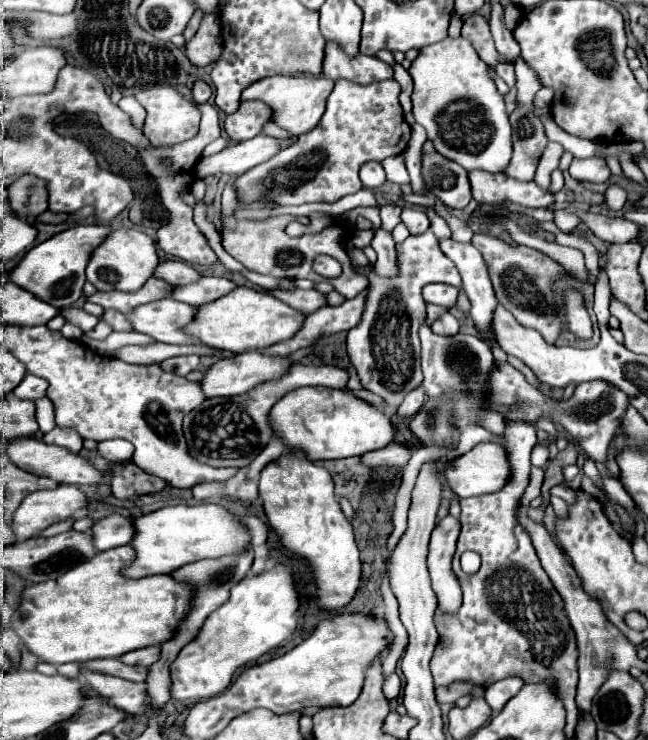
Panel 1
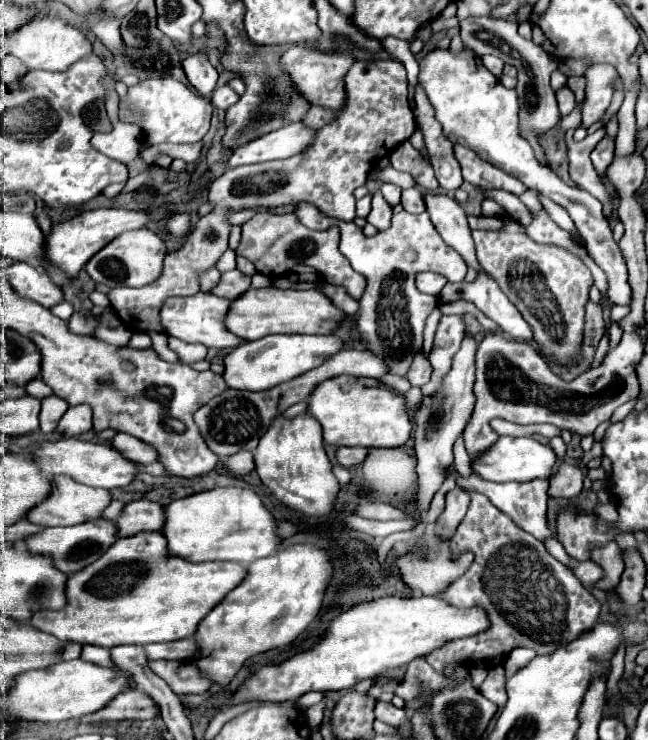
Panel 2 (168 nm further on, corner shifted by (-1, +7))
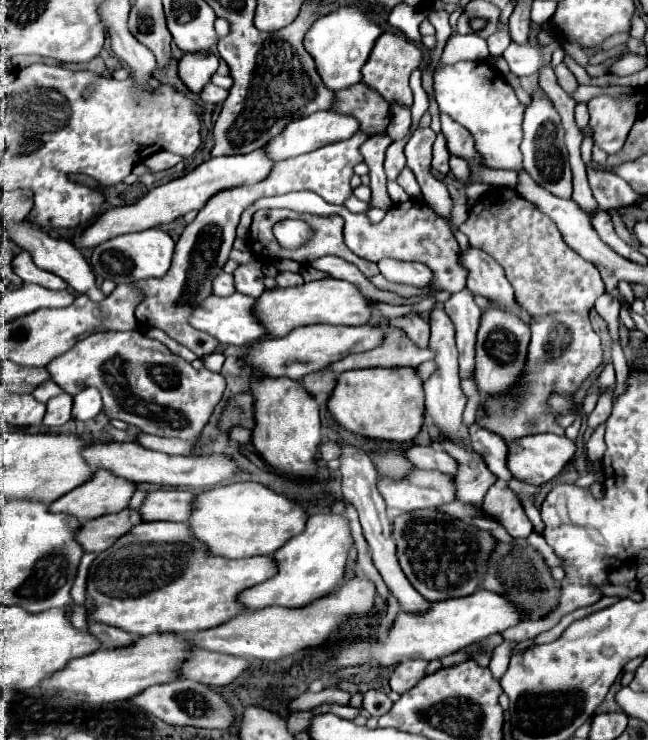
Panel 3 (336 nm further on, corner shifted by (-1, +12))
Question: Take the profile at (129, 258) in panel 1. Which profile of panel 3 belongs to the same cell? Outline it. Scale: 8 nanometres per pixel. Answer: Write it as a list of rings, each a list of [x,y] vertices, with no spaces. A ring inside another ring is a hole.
[[[158,228],[124,234],[124,236],[116,236],[112,240],[98,244],[92,252],[90,266],[96,276],[114,280],[116,284],[122,284],[122,282],[130,284],[130,282],[146,280],[146,278],[162,278],[170,268],[174,246],[176,246],[174,240],[164,230],[158,230]]]

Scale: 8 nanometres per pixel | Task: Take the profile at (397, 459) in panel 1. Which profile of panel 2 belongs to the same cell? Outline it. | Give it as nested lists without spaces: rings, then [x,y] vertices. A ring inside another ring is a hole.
[[[340,447],[336,457],[344,467],[352,467],[352,465],[360,465],[368,455],[368,449],[360,449],[360,447]]]

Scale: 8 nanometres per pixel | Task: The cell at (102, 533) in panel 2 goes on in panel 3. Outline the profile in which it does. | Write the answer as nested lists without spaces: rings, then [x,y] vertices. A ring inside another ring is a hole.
[[[122,510],[118,514],[106,514],[86,522],[78,532],[78,540],[84,552],[100,554],[140,522],[142,516],[138,510]]]

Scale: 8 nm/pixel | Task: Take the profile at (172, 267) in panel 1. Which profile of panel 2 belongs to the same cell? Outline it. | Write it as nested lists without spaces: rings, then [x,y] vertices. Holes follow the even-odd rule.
[[[216,267],[204,271],[198,275],[198,281],[200,281],[200,291],[210,291],[212,285],[216,285],[216,281],[220,279],[220,271]]]

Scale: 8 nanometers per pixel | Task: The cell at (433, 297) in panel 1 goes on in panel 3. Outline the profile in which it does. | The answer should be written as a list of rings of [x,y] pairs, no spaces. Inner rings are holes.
[[[382,258],[378,262],[378,268],[386,280],[412,284],[416,288],[426,288],[432,278],[432,272],[428,272],[424,264],[416,264],[416,262],[400,262],[392,258]]]

